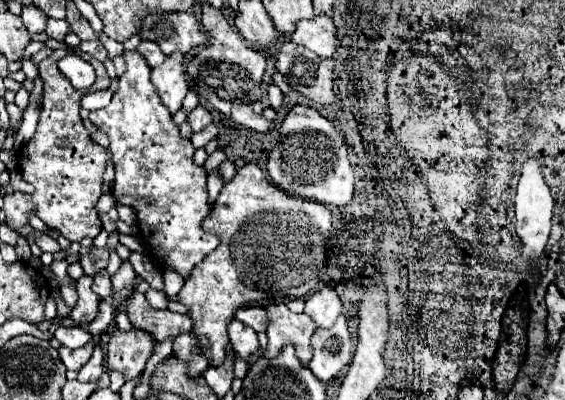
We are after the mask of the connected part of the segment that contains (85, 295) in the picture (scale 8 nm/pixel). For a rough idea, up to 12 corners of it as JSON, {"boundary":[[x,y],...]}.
{"boundary":[[93,278],[77,280],[79,300],[71,318],[77,324],[93,322],[99,298],[93,294]]}

